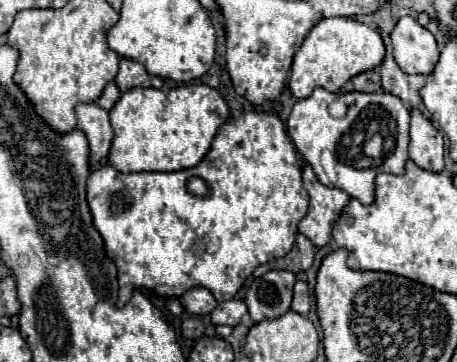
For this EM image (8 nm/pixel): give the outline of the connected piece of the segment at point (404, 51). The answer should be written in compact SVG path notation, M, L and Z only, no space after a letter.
M401 17L391 33L393 55L397 65L411 75L433 73L439 61L435 37L413 17Z

